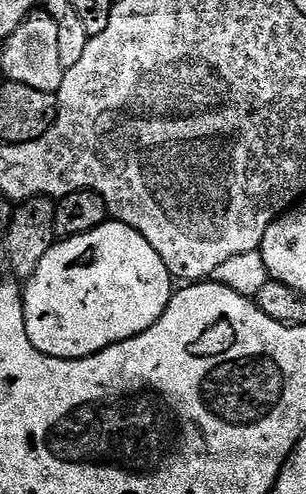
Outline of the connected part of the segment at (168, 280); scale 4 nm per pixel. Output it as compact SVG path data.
M107 221L103 225L91 229L91 233L83 233L82 235L76 235L70 239L62 239L54 243L47 253L47 257L43 257L43 261L39 261L35 273L24 284L23 294L25 296L27 337L31 341L31 345L35 345L35 349L39 349L39 353L50 355L56 359L86 359L88 355L97 355L111 345L134 339L139 333L151 329L151 325L155 325L155 321L159 321L159 317L163 317L170 299L175 294L175 280L169 274L167 265L163 265L163 257L159 257L159 253L155 253L155 249L151 249L149 242L135 228L129 227L125 223Z

